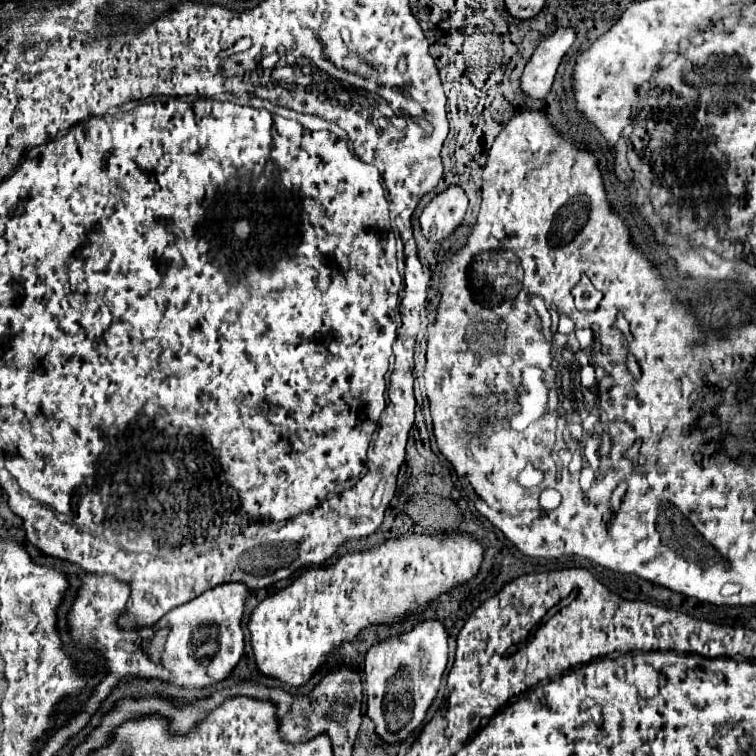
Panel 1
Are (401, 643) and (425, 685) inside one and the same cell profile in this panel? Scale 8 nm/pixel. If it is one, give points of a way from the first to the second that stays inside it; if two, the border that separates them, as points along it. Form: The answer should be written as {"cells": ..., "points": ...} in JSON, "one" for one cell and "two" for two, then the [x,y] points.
{"cells":"one","points":[[413,666]]}

